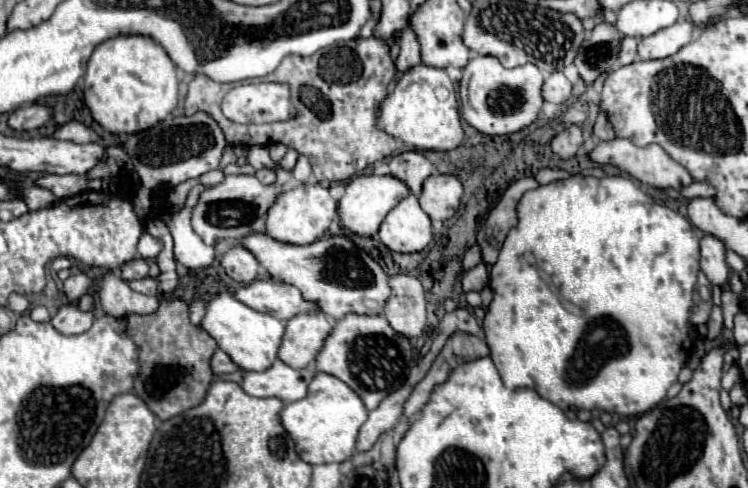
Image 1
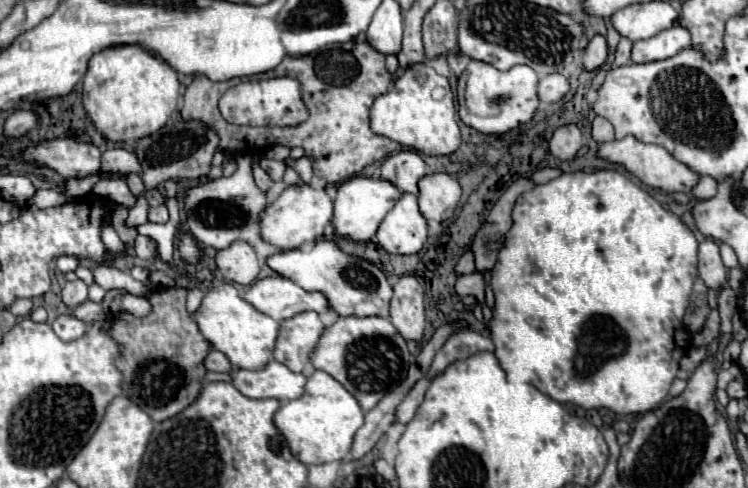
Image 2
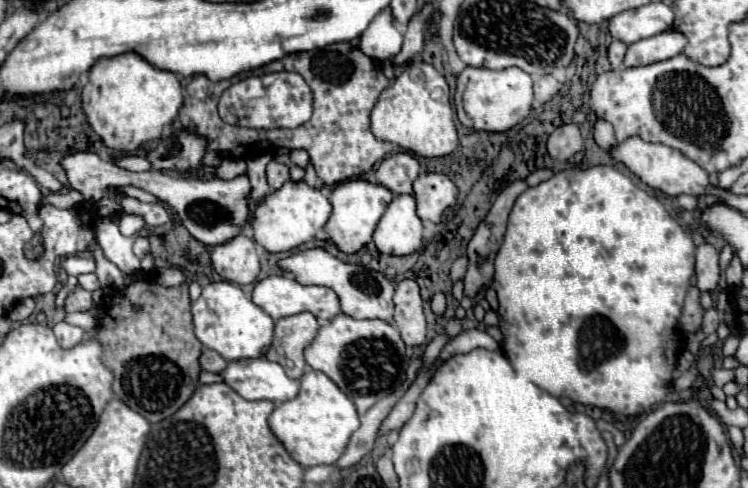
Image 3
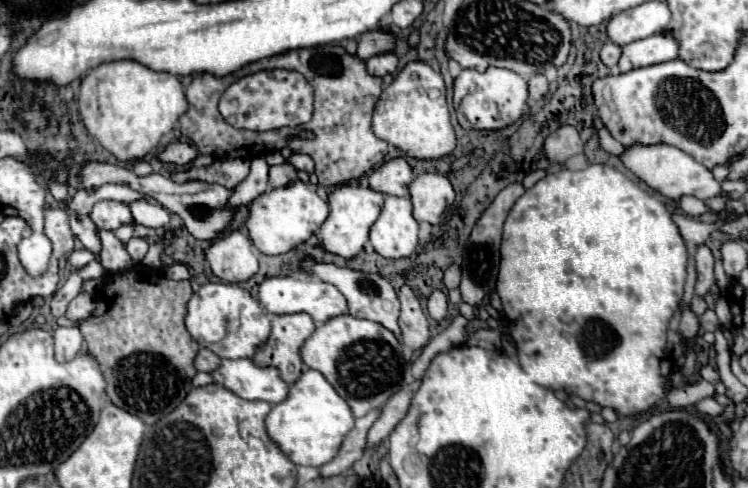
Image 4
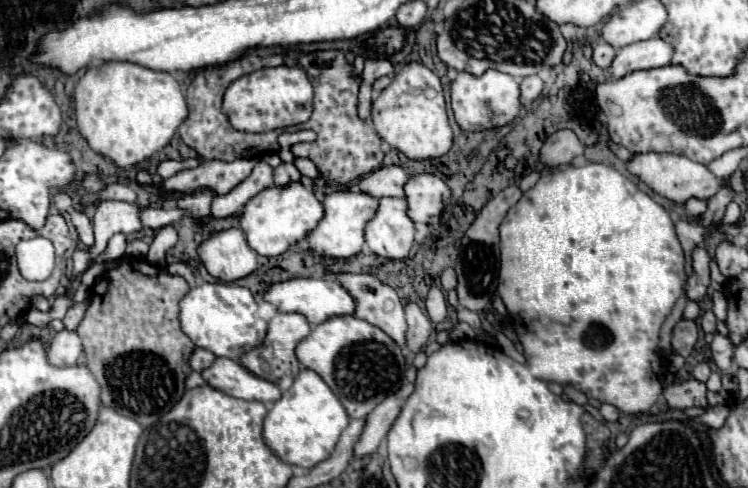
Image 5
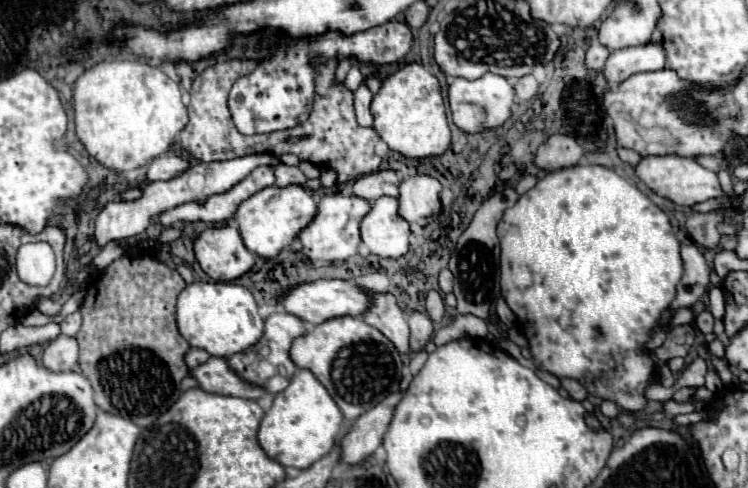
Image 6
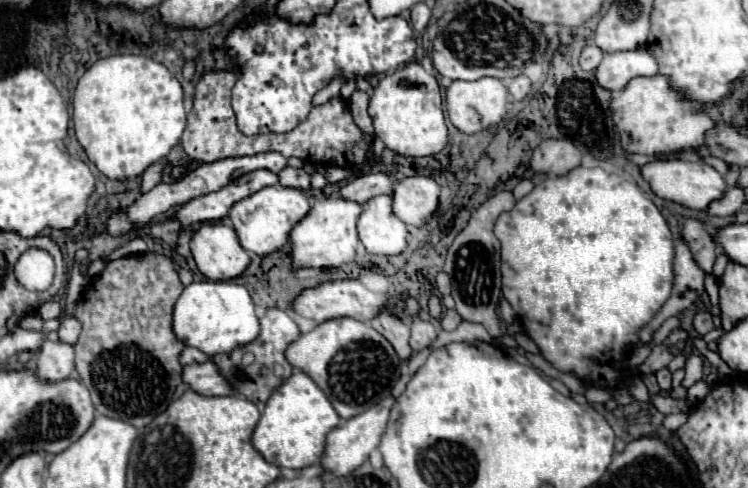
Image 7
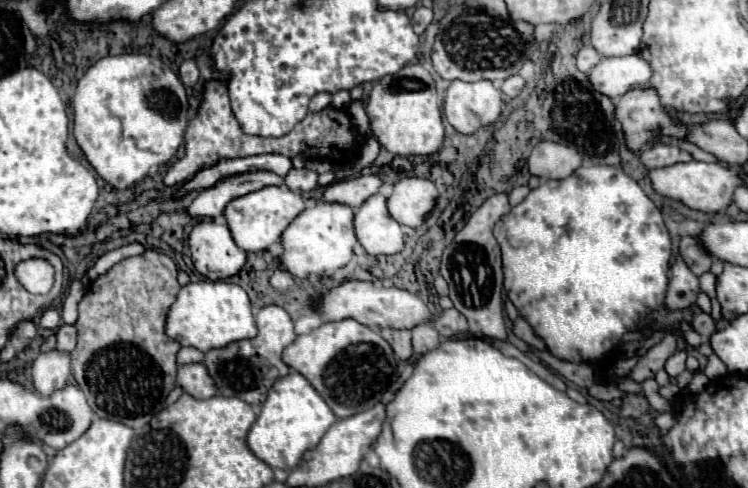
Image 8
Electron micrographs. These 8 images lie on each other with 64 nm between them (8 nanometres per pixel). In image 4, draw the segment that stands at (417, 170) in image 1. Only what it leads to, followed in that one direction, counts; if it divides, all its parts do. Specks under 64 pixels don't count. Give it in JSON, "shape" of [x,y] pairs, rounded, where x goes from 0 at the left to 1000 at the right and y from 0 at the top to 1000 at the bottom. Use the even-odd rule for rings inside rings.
{"shape":[[[527,324],[495,357],[495,385],[524,402],[545,402],[545,377],[553,369],[553,344],[540,324]]]}

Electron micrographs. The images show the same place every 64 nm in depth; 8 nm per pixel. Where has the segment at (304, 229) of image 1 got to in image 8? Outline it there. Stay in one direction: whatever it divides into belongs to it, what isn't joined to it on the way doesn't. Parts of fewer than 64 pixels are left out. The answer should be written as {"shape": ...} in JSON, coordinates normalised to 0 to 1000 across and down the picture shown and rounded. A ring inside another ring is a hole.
{"shape":[[[356,381],[350,389],[334,393],[324,406],[313,406],[302,430],[299,443],[305,451],[305,467],[310,475],[313,496],[326,516],[353,516],[366,496],[374,496],[377,475],[385,467],[385,459],[409,426],[406,402],[401,393],[390,393],[380,381]]]}

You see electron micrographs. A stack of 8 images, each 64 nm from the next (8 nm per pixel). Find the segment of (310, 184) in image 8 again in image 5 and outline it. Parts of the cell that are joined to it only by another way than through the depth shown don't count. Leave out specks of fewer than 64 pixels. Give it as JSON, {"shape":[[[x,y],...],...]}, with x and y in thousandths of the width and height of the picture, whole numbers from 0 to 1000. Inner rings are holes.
{"shape":[[[374,336],[372,344],[366,344],[366,377],[369,381],[382,381],[385,373],[398,373],[401,369],[401,352],[393,336]]]}

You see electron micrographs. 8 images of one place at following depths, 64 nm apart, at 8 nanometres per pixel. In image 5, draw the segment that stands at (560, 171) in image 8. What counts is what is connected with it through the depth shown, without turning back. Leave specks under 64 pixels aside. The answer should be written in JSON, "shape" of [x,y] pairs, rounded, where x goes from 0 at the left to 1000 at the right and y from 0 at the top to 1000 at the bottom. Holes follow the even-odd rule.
{"shape":[[[746,266],[730,283],[722,307],[722,328],[735,344],[746,344],[762,336],[762,328],[767,320],[775,320],[778,311],[781,299],[765,266]]]}

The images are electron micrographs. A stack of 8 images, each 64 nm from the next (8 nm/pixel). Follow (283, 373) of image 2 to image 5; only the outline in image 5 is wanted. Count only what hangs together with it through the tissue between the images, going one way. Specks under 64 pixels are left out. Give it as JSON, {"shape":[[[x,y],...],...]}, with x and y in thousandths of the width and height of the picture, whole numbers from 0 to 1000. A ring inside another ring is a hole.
{"shape":[[[291,734],[281,754],[270,762],[270,770],[283,795],[324,820],[369,824],[377,811],[366,783],[334,766],[334,758],[329,758],[329,750],[324,750],[318,738]]]}

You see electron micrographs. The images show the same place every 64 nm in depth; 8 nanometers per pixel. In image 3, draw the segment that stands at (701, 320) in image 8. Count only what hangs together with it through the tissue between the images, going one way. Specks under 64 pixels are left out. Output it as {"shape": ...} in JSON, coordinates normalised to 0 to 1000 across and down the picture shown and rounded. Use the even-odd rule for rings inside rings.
{"shape":[[[955,631],[944,635],[944,643],[941,643],[941,664],[939,664],[939,680],[941,680],[944,689],[949,689],[949,684],[957,680],[960,664],[963,664],[963,648],[960,648],[960,639],[957,639]]]}

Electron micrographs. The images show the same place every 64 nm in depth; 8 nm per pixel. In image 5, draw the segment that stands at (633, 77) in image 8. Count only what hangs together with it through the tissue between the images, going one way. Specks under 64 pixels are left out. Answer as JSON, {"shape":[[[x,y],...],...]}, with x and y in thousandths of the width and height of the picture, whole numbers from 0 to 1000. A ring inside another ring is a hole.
{"shape":[[[882,74],[848,86],[842,94],[834,94],[826,102],[816,143],[821,160],[832,160],[848,143],[866,143],[866,139],[880,139],[896,131],[901,111],[901,98],[885,82]]]}

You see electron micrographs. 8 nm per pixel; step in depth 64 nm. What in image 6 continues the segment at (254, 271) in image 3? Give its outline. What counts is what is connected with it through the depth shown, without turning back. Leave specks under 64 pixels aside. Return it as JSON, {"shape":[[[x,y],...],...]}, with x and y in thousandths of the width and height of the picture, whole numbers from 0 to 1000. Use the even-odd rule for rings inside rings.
{"shape":[[[313,463],[273,471],[259,496],[259,516],[270,553],[283,574],[294,578],[321,570],[342,537],[342,525],[326,504],[324,484]]]}

